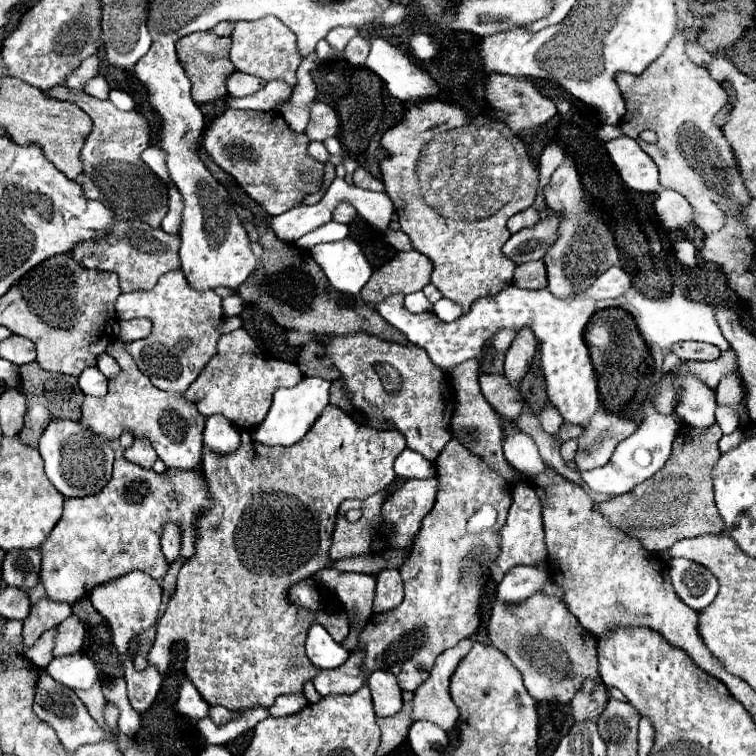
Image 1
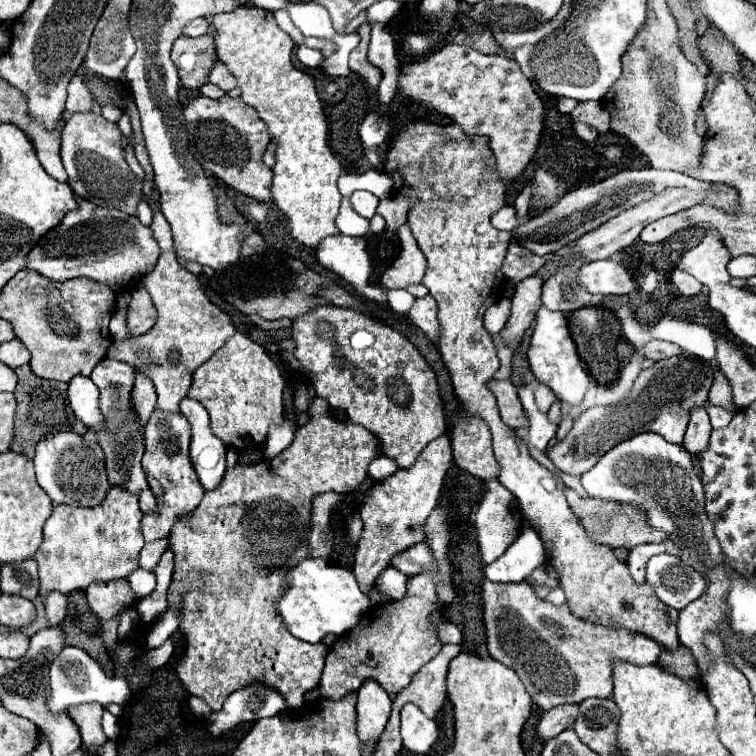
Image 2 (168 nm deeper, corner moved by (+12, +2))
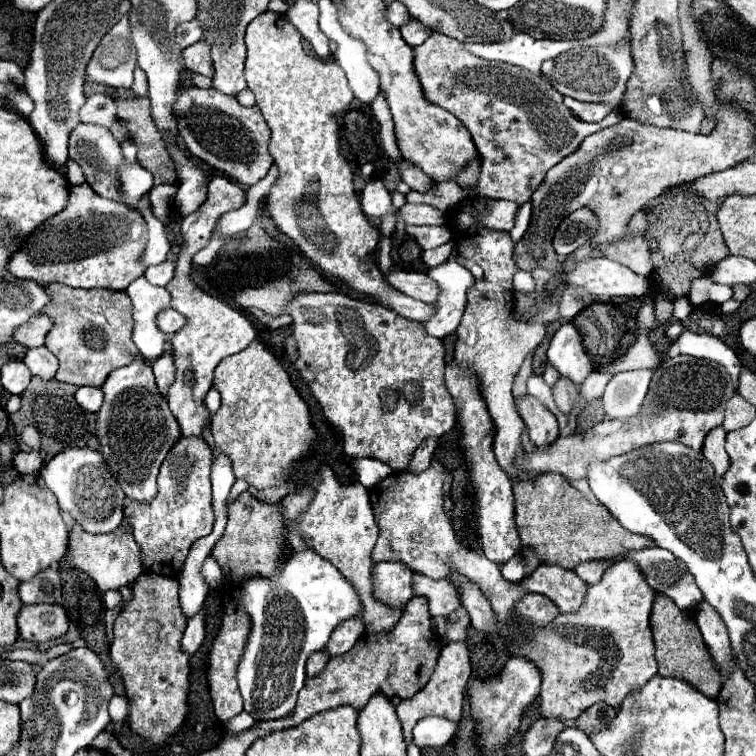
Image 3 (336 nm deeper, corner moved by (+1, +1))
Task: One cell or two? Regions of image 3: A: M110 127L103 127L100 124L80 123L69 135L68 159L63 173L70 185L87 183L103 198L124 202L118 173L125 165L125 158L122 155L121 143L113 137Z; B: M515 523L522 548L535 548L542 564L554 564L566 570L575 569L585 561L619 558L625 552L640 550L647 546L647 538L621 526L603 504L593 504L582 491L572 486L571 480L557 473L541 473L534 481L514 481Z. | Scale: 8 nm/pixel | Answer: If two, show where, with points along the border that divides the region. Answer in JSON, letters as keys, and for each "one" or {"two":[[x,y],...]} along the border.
{"A":{"two":[[68,158],[70,157],[81,169],[86,182]]},"B":"one"}

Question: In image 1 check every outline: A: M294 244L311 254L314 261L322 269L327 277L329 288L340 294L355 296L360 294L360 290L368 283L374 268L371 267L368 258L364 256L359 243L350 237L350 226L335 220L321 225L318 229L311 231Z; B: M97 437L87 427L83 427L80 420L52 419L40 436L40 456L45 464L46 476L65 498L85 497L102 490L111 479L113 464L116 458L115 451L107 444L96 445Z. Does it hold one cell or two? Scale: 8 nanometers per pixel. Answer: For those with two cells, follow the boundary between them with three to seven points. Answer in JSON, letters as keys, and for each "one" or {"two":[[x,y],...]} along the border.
{"A":{"two":[[349,236],[347,235],[340,240],[314,244],[307,251]]},"B":"one"}

